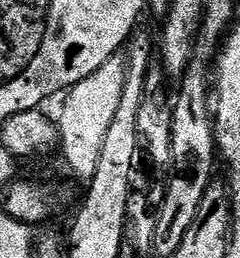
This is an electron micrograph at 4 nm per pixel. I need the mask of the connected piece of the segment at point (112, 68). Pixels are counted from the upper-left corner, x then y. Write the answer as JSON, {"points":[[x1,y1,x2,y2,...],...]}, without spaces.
{"points":[[123,56,111,57,94,75,82,79,82,83,72,86,63,98,64,106,60,109,58,124,62,154,68,160,72,173,81,183,94,179,94,171,98,171,98,159,102,159,102,145,106,143,106,135,110,131,110,123,114,123,114,115,118,115,118,103,122,103,122,91,126,83,128,67]]}

